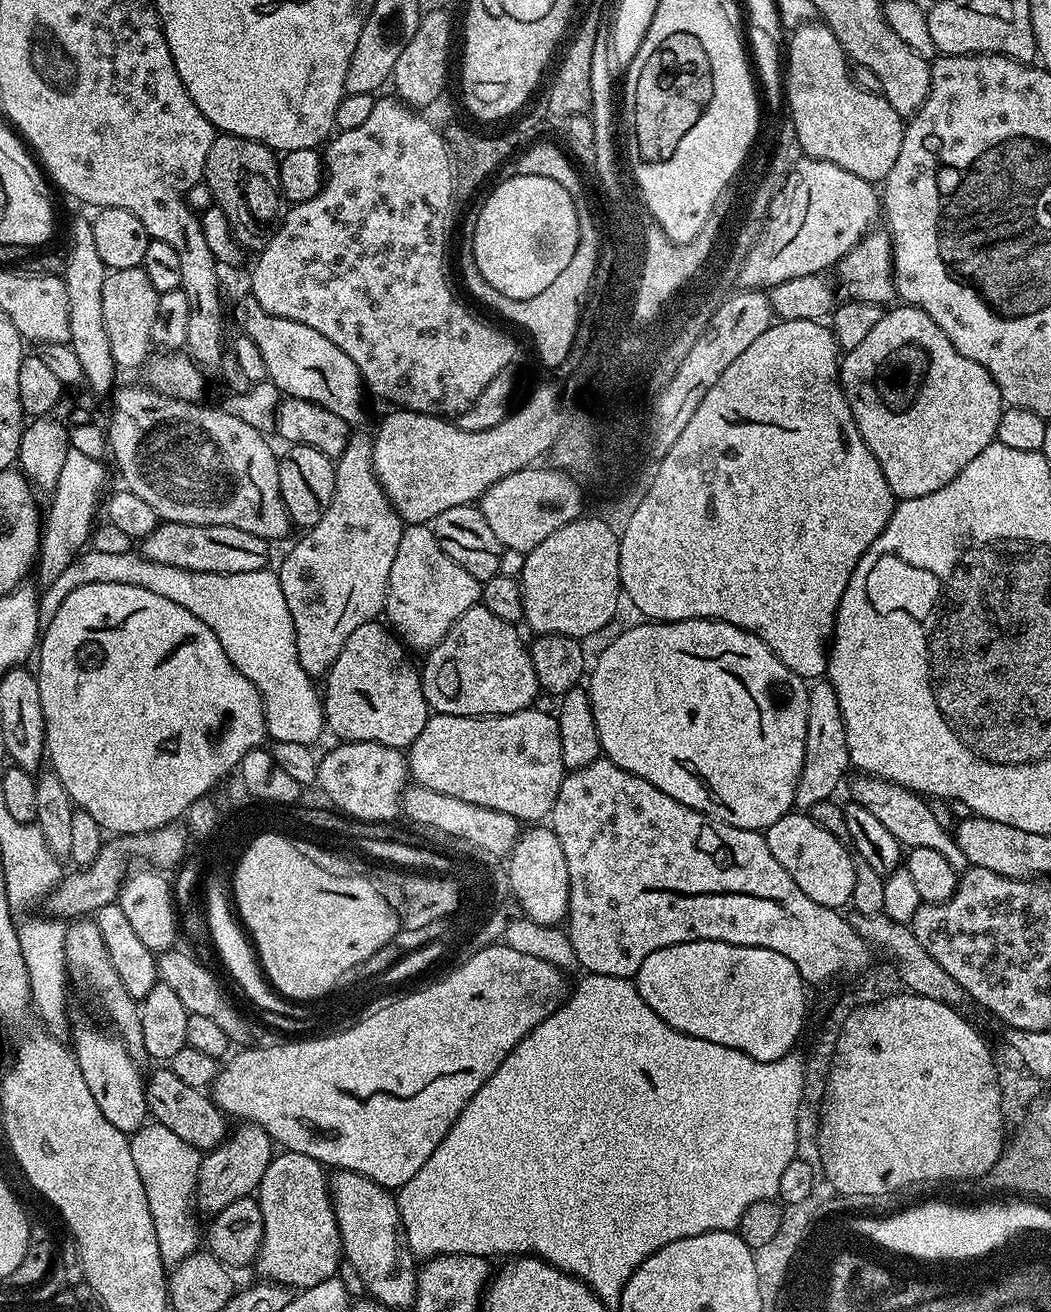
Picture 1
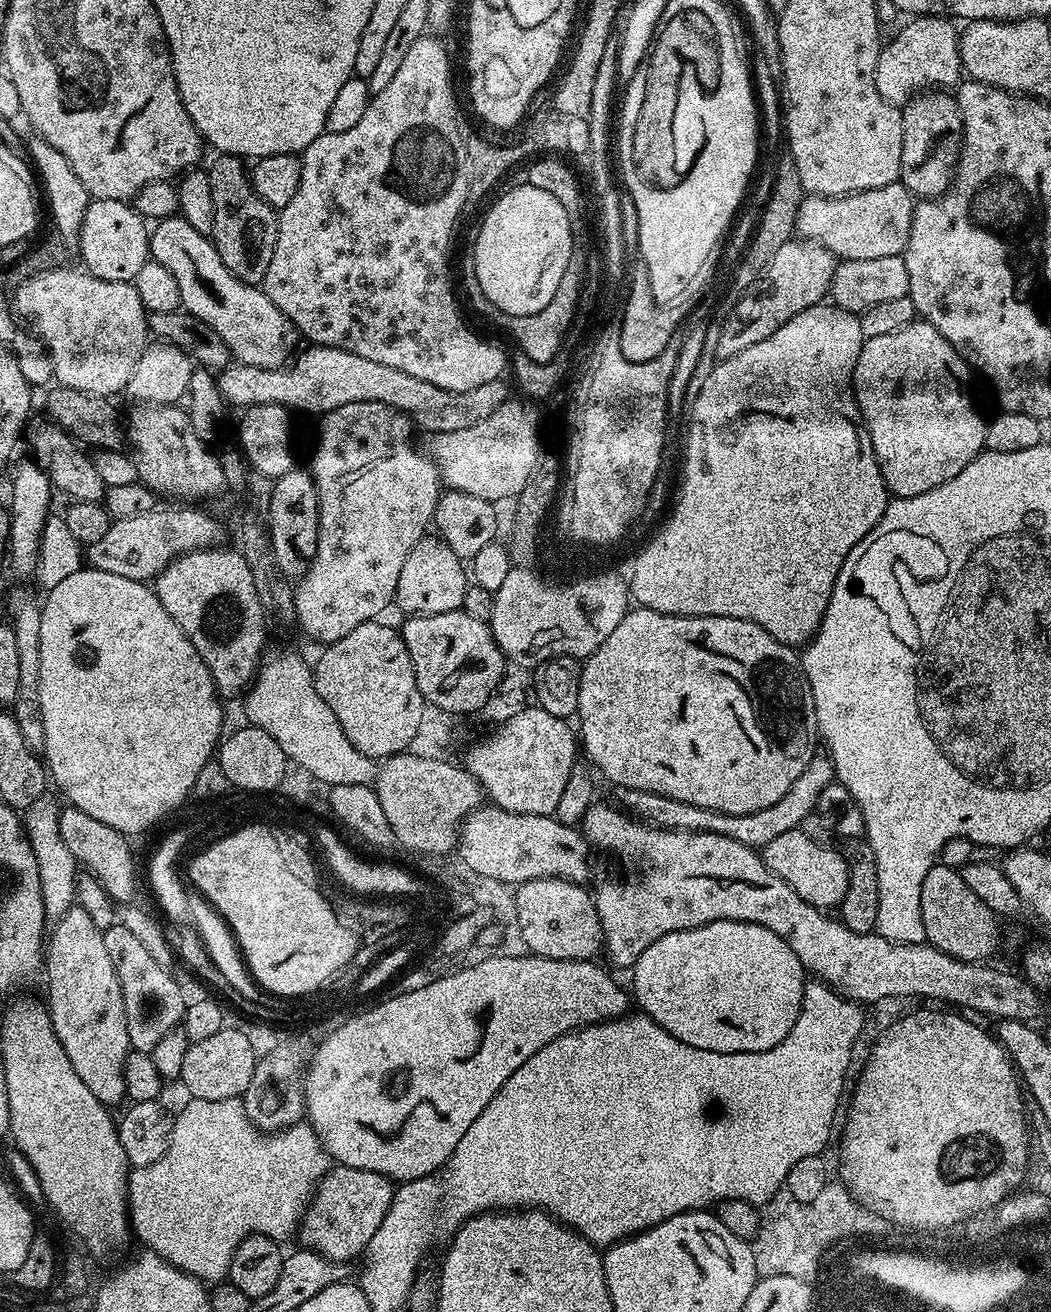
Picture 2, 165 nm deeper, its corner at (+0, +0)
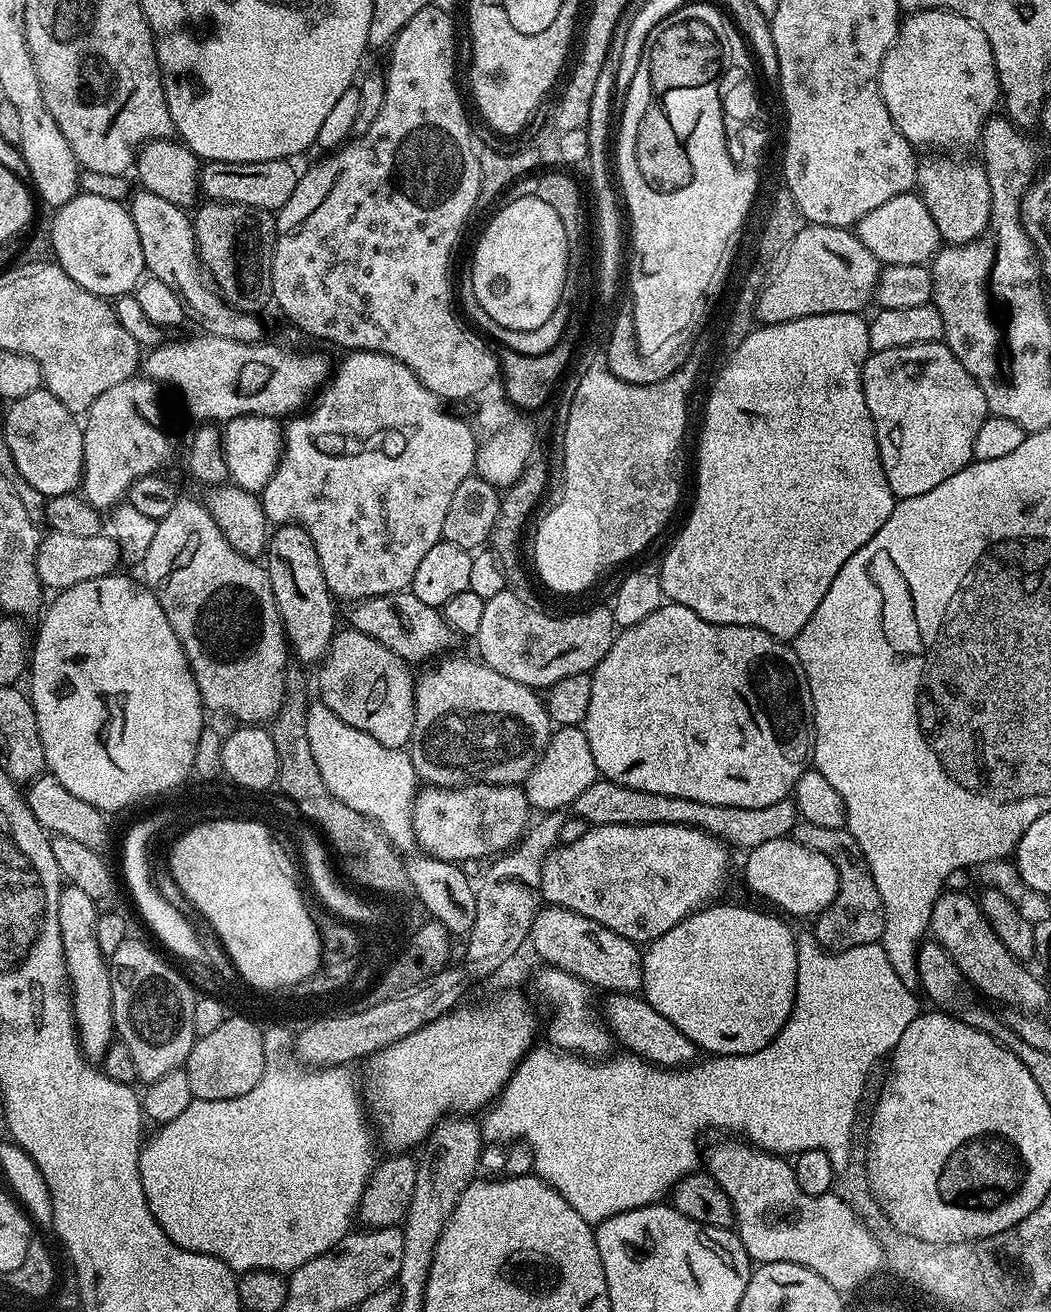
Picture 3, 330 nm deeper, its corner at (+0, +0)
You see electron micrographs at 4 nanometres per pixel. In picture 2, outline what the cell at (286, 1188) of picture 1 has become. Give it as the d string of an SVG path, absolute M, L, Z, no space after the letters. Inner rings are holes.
M343 1166L329 1167L327 1174L320 1179L320 1185L313 1192L308 1209L304 1211L304 1218L300 1221L298 1237L300 1236L301 1242L304 1243L301 1245L305 1249L320 1253L327 1260L348 1262L351 1261L351 1256L359 1257L368 1247L370 1238L374 1238L374 1233L385 1227L393 1195L393 1181L382 1174Z

